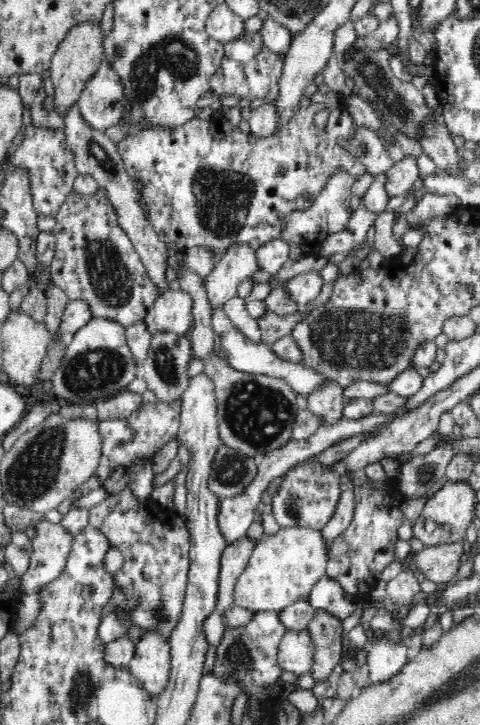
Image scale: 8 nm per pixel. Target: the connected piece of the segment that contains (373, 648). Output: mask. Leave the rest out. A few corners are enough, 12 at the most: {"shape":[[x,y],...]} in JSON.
{"shape":[[361,625],[353,646],[367,652],[373,684],[390,682],[408,664],[408,648],[386,637],[370,639]]}

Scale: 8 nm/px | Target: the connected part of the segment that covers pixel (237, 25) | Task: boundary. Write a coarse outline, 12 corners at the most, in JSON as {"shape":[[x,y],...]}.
{"shape":[[226,3],[205,24],[208,35],[228,43],[244,34],[244,20]]}

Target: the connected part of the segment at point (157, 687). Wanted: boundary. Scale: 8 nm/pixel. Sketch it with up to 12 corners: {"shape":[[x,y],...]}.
{"shape":[[144,632],[126,669],[150,695],[164,692],[169,641]]}

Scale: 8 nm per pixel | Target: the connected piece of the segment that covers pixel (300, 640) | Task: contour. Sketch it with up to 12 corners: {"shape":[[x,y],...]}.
{"shape":[[286,630],[278,664],[302,676],[311,669],[314,645],[307,630]]}

